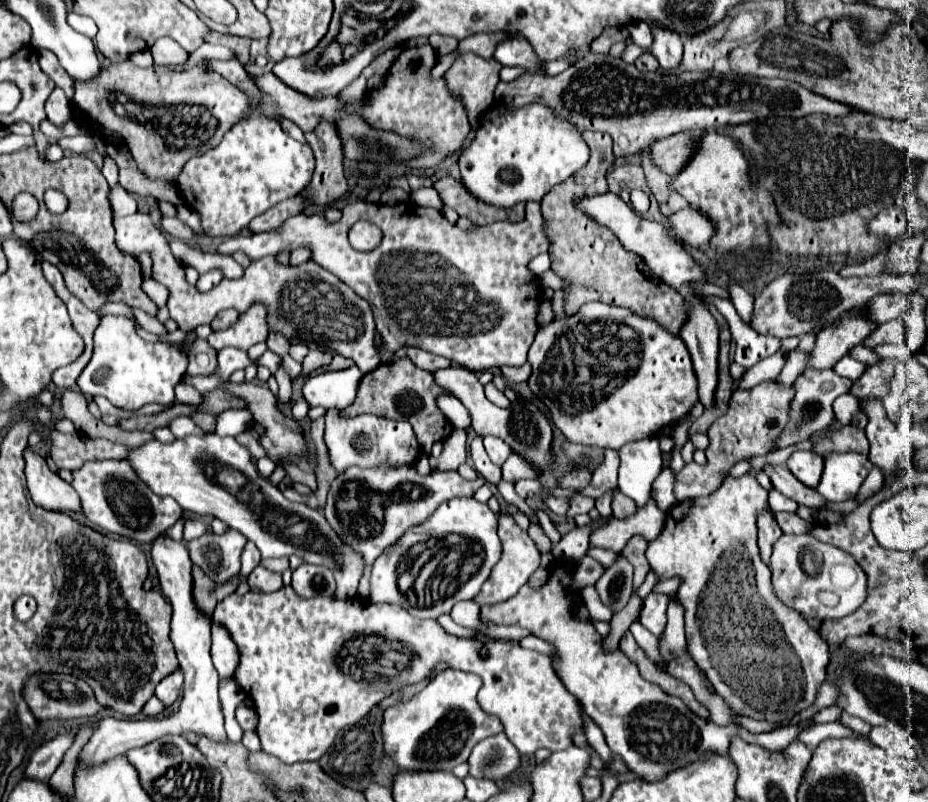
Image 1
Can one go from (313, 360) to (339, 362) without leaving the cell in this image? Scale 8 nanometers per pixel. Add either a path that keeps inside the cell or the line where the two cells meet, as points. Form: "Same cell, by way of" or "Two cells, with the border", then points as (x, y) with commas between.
Two cells, with the border (310, 376), (310, 373), (313, 373), (315, 370), (330, 365), (335, 354)

